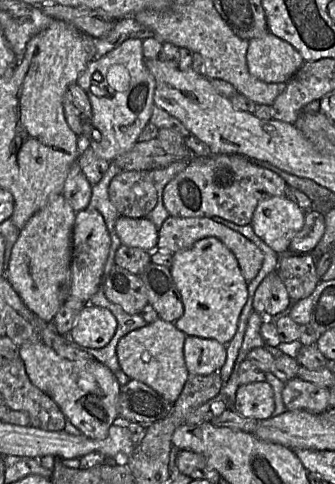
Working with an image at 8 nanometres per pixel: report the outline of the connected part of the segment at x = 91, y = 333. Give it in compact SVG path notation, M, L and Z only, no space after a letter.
M89 303L81 310L68 335L79 345L100 349L111 341L116 328L117 320L111 311Z

